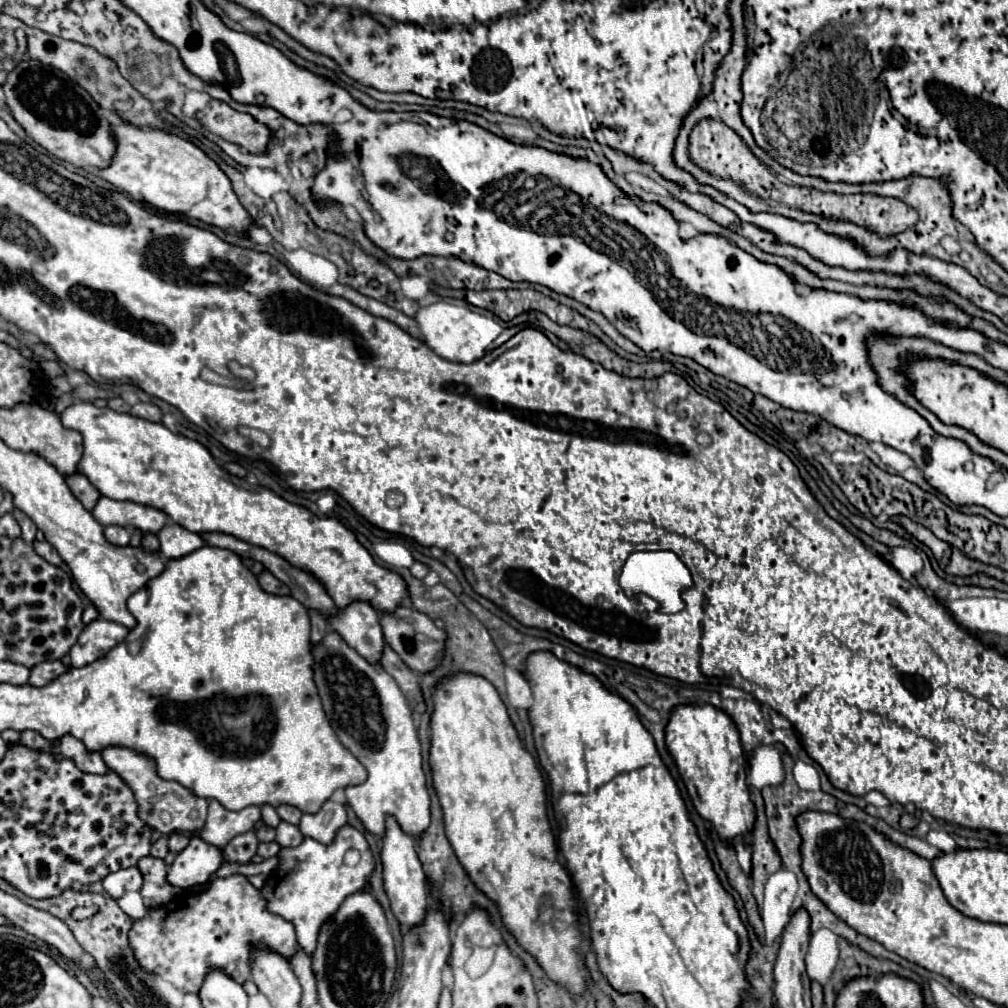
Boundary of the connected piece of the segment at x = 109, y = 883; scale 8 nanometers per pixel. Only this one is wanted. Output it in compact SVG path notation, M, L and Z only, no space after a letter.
M127 867L123 871L115 871L103 879L103 889L113 897L119 899L125 891L139 891L143 883L141 871L137 867Z

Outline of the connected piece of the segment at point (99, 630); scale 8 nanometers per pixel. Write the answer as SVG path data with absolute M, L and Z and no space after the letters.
M95 619L93 623L85 625L83 633L79 635L79 641L71 647L71 665L73 667L85 667L93 663L95 659L101 659L111 651L111 647L123 643L123 639L129 635L129 629L107 619Z

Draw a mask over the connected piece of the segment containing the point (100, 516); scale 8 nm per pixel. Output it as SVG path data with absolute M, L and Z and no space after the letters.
M105 495L99 497L95 509L95 519L101 525L121 525L121 527L133 527L141 529L143 533L159 533L165 523L167 515L155 507L149 505L139 505L133 501L115 501Z

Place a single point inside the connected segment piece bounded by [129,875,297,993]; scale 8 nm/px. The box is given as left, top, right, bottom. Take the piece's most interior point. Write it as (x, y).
(215, 927)

